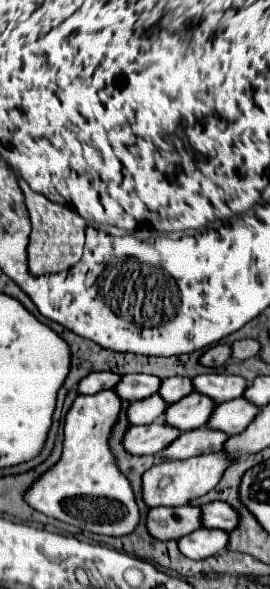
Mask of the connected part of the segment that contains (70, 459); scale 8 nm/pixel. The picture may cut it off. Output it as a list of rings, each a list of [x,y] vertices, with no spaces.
[[[113,389],[95,395],[79,395],[73,401],[65,419],[61,461],[41,475],[25,495],[33,509],[79,529],[109,537],[123,537],[137,529],[141,513],[131,483],[123,473],[119,473],[115,455],[109,447],[111,429],[117,425],[119,413],[121,399]]]

